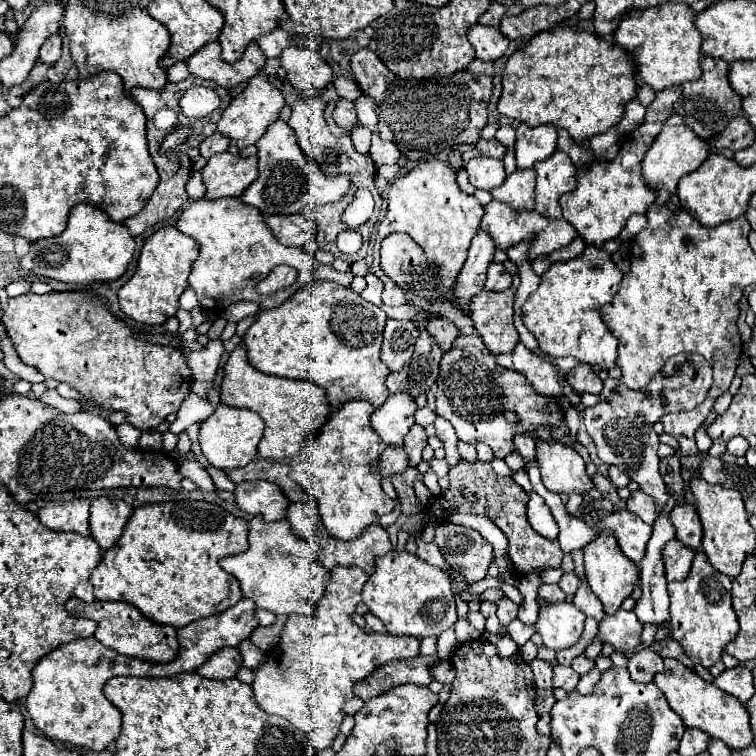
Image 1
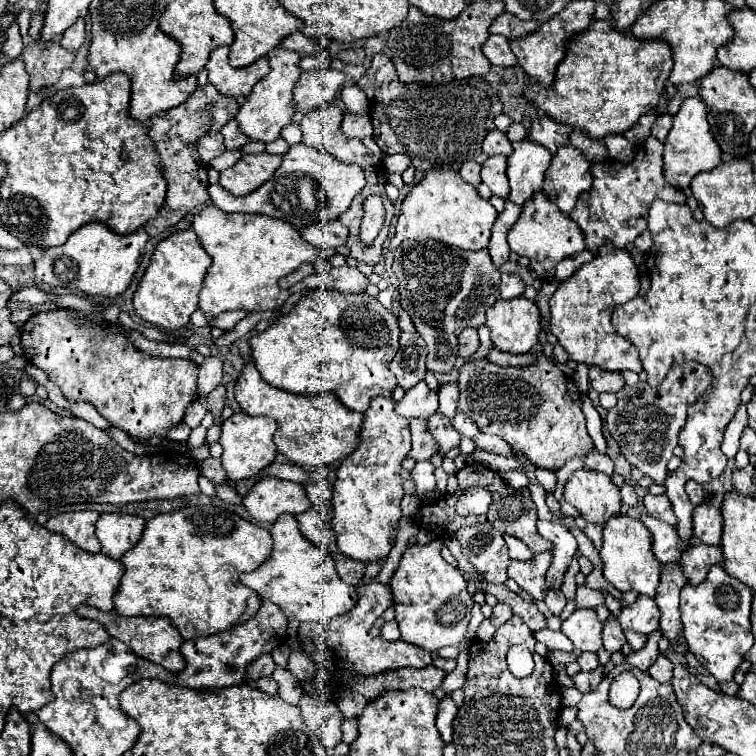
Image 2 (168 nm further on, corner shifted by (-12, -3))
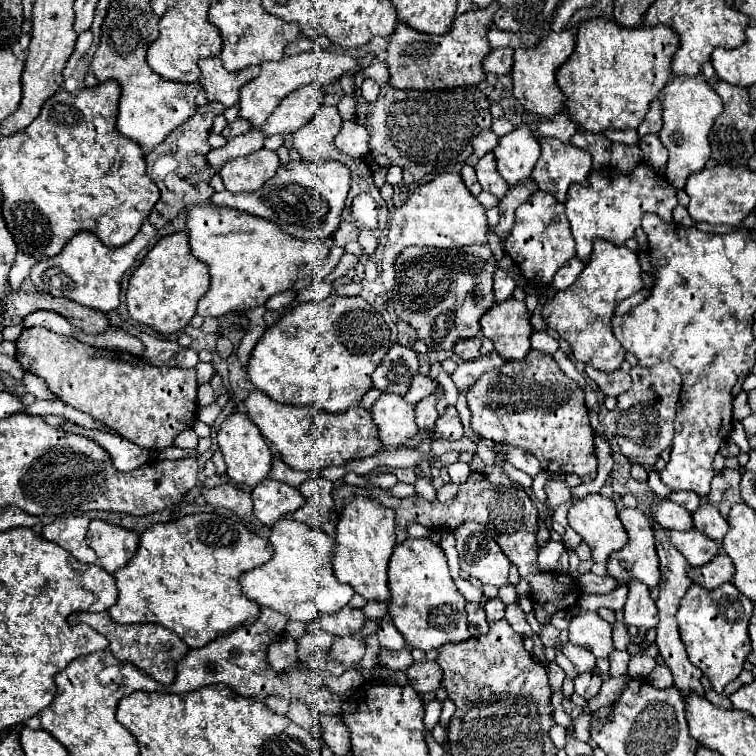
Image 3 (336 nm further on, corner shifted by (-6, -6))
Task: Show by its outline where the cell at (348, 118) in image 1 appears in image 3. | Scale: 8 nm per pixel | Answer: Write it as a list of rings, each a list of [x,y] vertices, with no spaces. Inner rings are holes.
[[[350,120],[350,122],[342,122],[342,128],[336,136],[336,146],[354,158],[364,158],[368,154],[368,132],[366,128],[362,128],[362,124]]]

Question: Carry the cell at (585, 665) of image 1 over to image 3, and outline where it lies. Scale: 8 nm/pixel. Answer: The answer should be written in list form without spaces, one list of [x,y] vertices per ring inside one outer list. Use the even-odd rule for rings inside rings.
[[[568,642],[566,646],[562,646],[562,652],[574,664],[576,672],[588,672],[588,670],[594,670],[594,666],[596,666],[594,654],[586,648],[580,648],[580,646],[574,646]]]

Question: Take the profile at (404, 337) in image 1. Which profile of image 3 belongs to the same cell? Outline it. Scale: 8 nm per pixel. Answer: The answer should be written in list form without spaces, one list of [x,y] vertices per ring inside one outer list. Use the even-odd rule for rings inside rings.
[[[392,344],[382,364],[372,374],[372,382],[382,392],[404,394],[410,386],[412,376],[418,374],[418,356],[410,346]]]

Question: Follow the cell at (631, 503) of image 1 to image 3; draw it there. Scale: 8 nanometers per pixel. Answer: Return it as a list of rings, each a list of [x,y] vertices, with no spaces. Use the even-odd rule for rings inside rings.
[[[654,500],[648,506],[650,520],[660,524],[662,528],[672,528],[672,530],[692,530],[692,516],[686,512],[686,508],[674,504],[672,500]]]

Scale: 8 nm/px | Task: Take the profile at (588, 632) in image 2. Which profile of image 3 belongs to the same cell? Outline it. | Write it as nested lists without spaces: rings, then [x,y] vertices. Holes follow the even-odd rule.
[[[584,610],[570,618],[568,638],[572,644],[588,648],[596,658],[608,658],[612,646],[612,626],[596,612]]]

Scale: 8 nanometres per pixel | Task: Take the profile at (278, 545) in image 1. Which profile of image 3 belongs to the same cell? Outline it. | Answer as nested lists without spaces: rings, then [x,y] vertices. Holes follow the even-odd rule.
[[[280,518],[272,526],[270,542],[274,546],[272,558],[240,576],[242,594],[260,606],[270,606],[290,620],[312,622],[324,614],[334,614],[342,610],[350,598],[356,594],[350,584],[336,580],[332,570],[330,554],[334,550],[334,538],[322,534],[322,530],[308,528],[302,522]]]

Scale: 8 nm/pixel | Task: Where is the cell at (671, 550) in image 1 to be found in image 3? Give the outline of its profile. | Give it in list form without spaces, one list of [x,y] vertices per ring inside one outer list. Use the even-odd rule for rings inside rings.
[[[718,552],[710,564],[704,564],[702,568],[690,568],[688,576],[694,584],[700,584],[704,588],[716,588],[722,582],[728,582],[734,574],[734,564],[728,554]]]

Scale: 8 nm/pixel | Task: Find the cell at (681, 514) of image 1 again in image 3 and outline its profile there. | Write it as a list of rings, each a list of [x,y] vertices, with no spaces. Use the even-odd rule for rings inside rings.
[[[702,504],[692,514],[692,520],[694,520],[694,528],[698,532],[702,532],[704,536],[710,536],[714,542],[720,542],[726,534],[726,528],[728,528],[726,518],[722,518],[718,508],[712,504]]]

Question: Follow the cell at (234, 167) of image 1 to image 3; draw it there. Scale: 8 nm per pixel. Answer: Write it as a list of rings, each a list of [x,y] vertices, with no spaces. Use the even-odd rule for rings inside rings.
[[[258,150],[248,156],[240,156],[230,160],[222,170],[220,176],[224,180],[224,186],[228,192],[254,192],[258,190],[266,180],[270,180],[280,166],[278,154],[272,150]]]

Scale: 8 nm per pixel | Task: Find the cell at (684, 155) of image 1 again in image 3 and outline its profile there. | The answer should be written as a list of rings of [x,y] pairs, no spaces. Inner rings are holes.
[[[702,76],[672,78],[664,86],[660,100],[664,106],[664,126],[660,130],[660,140],[670,152],[666,164],[666,180],[680,190],[684,188],[688,174],[702,170],[710,158],[708,132],[714,124],[714,118],[722,112],[722,100],[716,96],[712,86]]]

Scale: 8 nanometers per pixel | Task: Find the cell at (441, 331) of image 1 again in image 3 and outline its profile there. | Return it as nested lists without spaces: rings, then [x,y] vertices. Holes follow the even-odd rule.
[[[464,338],[454,346],[454,354],[462,360],[474,360],[480,354],[480,340],[478,338]]]

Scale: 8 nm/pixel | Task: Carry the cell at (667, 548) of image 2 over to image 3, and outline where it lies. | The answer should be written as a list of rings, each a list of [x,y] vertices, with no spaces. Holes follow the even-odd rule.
[[[692,528],[690,532],[678,532],[678,530],[668,530],[666,536],[670,538],[672,546],[692,564],[692,566],[702,566],[710,562],[718,554],[718,544]]]

